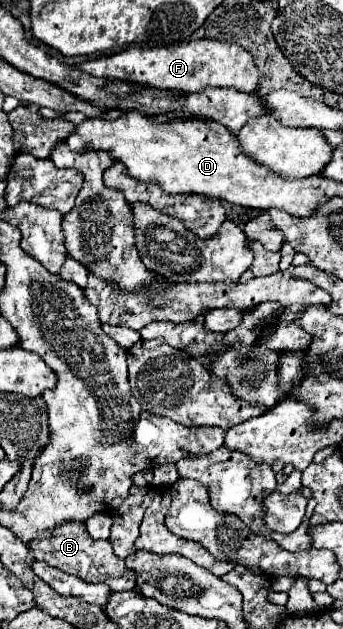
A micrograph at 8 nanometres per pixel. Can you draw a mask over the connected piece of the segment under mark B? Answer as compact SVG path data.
M68 523L54 529L52 533L42 533L32 541L30 549L34 551L34 559L44 561L64 573L76 575L88 583L104 583L112 591L132 591L136 587L136 573L126 569L124 559L114 555L108 541L90 539L84 523Z

